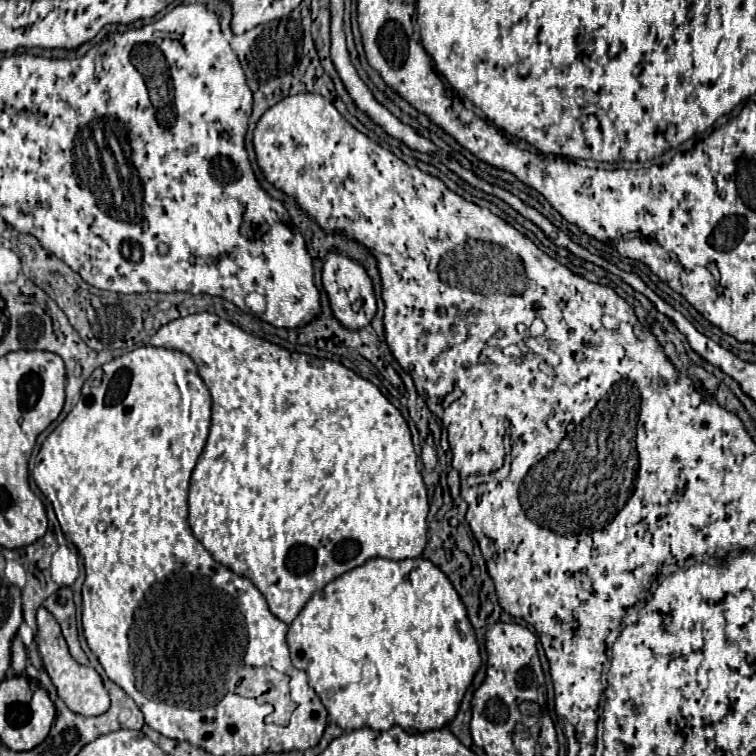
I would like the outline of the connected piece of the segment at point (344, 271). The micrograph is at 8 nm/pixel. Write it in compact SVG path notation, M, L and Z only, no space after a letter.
M330 251L324 259L324 271L322 271L322 285L330 297L330 307L336 315L336 319L348 327L348 329L362 329L366 327L374 313L376 313L376 295L374 295L374 285L370 275L366 273L364 265L340 255L338 251Z

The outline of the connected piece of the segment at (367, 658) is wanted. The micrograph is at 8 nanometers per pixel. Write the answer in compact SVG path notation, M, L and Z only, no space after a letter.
M376 557L376 559L370 559L368 563L364 563L362 567L356 567L352 571L344 573L340 579L334 579L332 583L328 583L328 587L324 587L322 591L316 591L312 595L312 599L304 605L300 615L290 625L286 639L290 641L290 657L292 657L294 667L302 669L308 675L308 685L320 697L322 705L328 711L330 721L334 721L344 731L354 731L354 729L362 729L362 727L386 731L394 725L402 727L406 733L426 733L426 731L434 731L434 729L444 729L456 717L460 703L462 703L476 671L480 669L480 663L482 663L476 635L468 621L464 603L460 601L458 593L454 591L452 583L448 581L448 577L436 565L432 565L430 561L426 561L422 557L404 559L404 561L390 561L390 559Z

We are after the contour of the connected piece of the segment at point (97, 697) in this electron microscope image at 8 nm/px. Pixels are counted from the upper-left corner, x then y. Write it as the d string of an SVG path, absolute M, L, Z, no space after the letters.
M44 607L38 609L36 613L36 621L38 621L38 635L36 635L36 641L38 641L38 649L40 649L40 657L42 657L42 663L44 663L44 669L46 673L50 675L54 687L58 689L58 697L66 703L66 707L78 715L86 715L86 717L96 717L96 715L104 715L110 707L110 697L108 697L108 691L104 689L102 685L102 679L100 675L94 671L94 667L88 667L88 665L82 665L78 663L70 651L68 651L68 645L62 637L62 631L60 631L60 625L58 621L52 617L50 611L46 611Z

